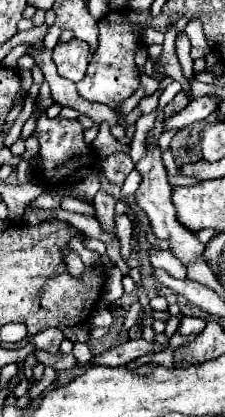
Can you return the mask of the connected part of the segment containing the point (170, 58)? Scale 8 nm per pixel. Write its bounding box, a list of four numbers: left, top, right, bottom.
[152,27,190,92]

